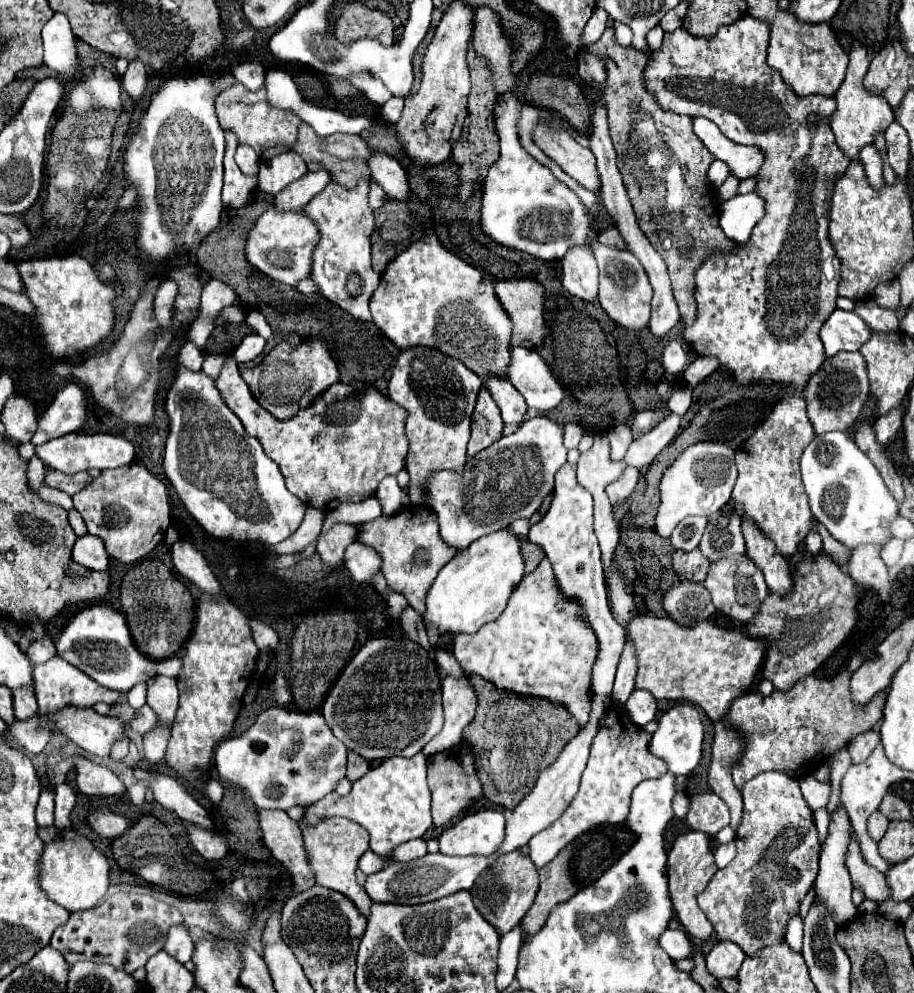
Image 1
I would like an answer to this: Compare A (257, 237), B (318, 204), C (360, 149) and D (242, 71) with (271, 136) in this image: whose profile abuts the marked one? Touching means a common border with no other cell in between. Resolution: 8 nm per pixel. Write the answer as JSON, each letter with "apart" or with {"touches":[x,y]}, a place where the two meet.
{"A":"apart","B":"apart","C":{"touches":[297,135]},"D":{"touches":[248,88]}}

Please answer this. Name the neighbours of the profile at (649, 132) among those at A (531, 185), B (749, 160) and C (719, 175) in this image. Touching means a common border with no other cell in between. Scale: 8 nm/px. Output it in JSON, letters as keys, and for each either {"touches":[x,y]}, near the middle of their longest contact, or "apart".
{"A":"apart","B":{"touches":[701,140]},"C":{"touches":[706,177]}}

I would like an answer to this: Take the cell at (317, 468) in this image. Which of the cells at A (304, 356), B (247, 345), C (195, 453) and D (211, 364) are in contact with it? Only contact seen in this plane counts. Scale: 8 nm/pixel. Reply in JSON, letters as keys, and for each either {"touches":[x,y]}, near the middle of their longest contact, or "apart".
{"A":{"touches":[270,412]},"B":{"touches":[235,359]},"C":{"touches":[260,443]},"D":{"touches":[221,367]}}

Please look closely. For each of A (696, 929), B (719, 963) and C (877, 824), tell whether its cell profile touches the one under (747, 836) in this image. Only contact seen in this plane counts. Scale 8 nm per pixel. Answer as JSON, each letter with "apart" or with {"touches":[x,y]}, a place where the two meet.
{"A":{"touches":[699,905]},"B":{"touches":[735,944]},"C":"apart"}

